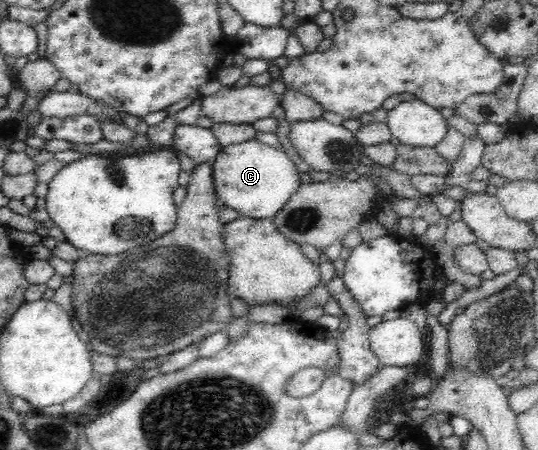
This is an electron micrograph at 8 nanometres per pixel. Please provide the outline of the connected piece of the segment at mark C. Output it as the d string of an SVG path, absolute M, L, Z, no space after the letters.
M257 139L224 146L212 164L212 177L216 195L225 206L238 210L243 217L270 219L291 198L291 194L299 188L300 170L294 165L290 156L280 149L275 149Z

